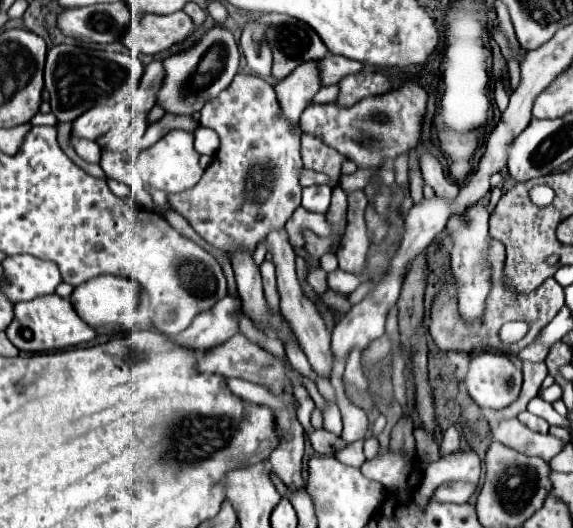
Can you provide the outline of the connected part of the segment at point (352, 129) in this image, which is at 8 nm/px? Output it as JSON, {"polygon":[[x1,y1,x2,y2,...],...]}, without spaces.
{"polygon":[[405,83,397,91,379,97,367,97,349,109,335,107,333,103,309,105,301,115,301,131,319,137,325,145,337,149,361,167,377,169,379,165,393,161,399,153,417,147,425,105,427,93,415,83]]}

